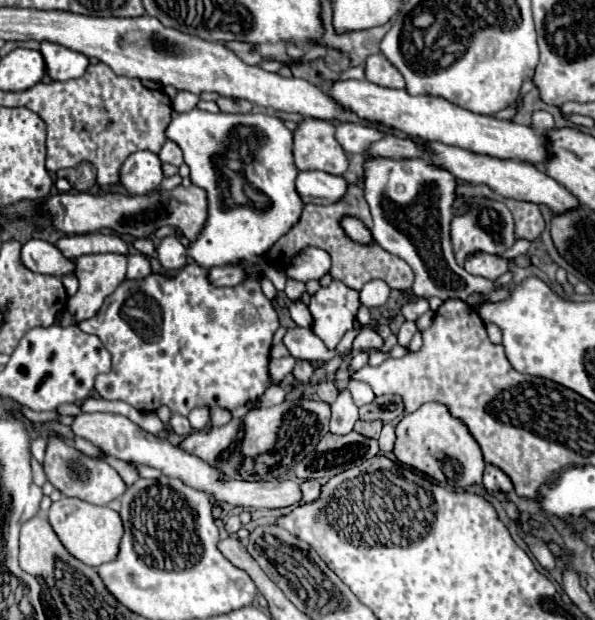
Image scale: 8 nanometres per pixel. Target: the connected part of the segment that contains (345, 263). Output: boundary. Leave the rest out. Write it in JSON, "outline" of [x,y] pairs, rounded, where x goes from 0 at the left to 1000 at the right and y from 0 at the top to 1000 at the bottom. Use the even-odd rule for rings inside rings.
{"outline":[[[590,298],[580,311],[580,318],[573,324],[566,324],[563,331],[513,331],[506,353],[499,356],[499,363],[492,363],[492,369],[486,376],[479,376],[479,382],[472,382],[452,405],[449,405],[449,424],[466,431],[466,434],[482,434],[489,418],[513,398],[526,395],[526,398],[539,398],[546,405],[553,405],[560,427],[556,427],[556,447],[576,453],[580,460],[593,463],[593,466],[607,466],[617,453],[624,450],[640,450],[647,453],[657,466],[664,469],[687,469],[691,456],[694,456],[694,437],[691,431],[671,418],[667,411],[650,408],[647,402],[640,402],[634,392],[620,395],[620,402],[610,402],[607,395],[587,389],[587,382],[580,382],[570,353],[587,344],[587,347],[603,347],[613,360],[620,360],[620,334],[613,331],[613,318],[607,311],[607,298]]]}

